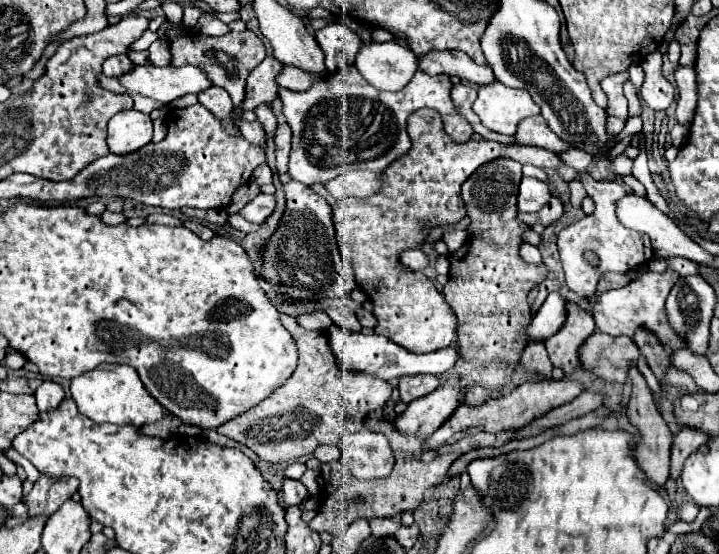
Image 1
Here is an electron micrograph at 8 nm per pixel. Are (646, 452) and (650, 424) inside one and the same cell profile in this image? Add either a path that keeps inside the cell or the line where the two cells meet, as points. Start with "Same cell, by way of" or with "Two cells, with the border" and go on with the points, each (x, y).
Same cell, by way of (648, 438)

